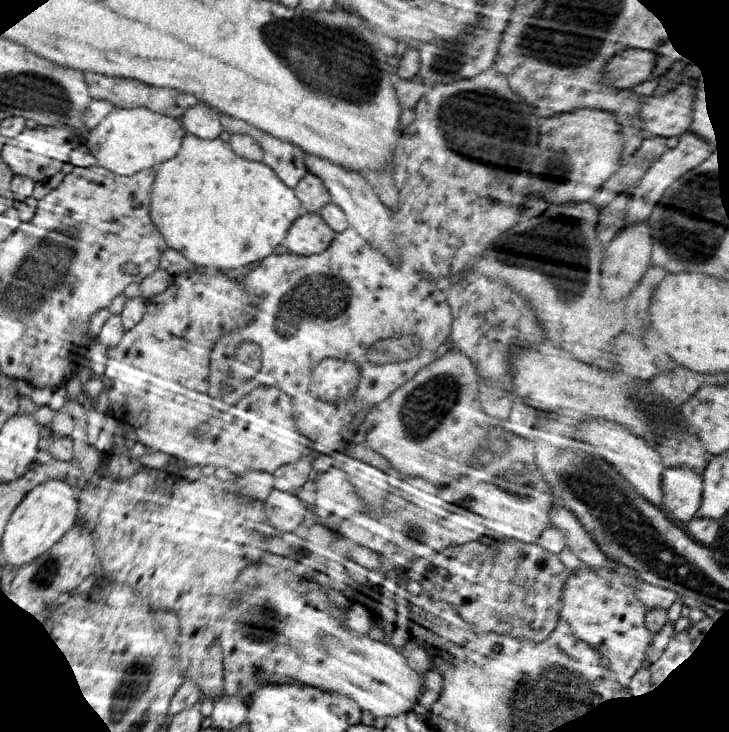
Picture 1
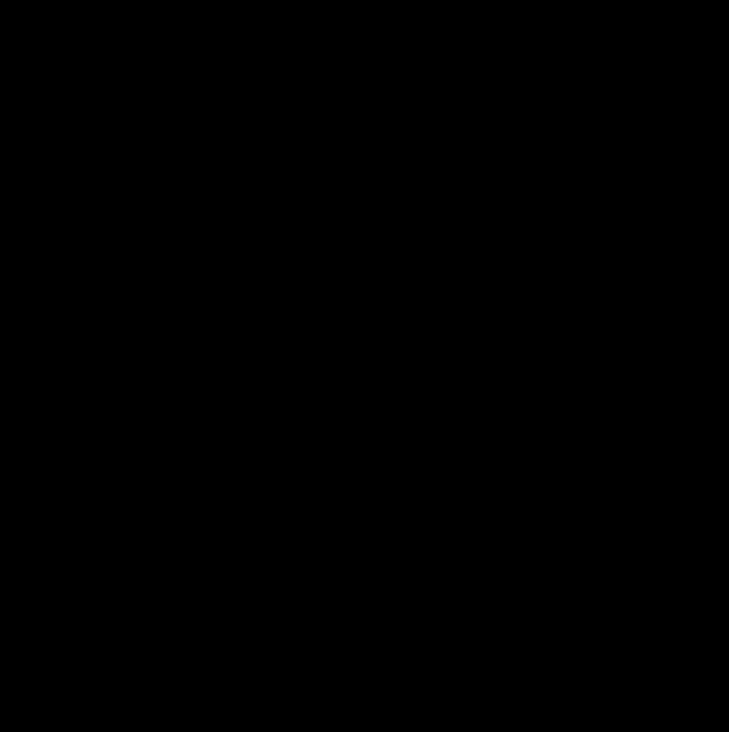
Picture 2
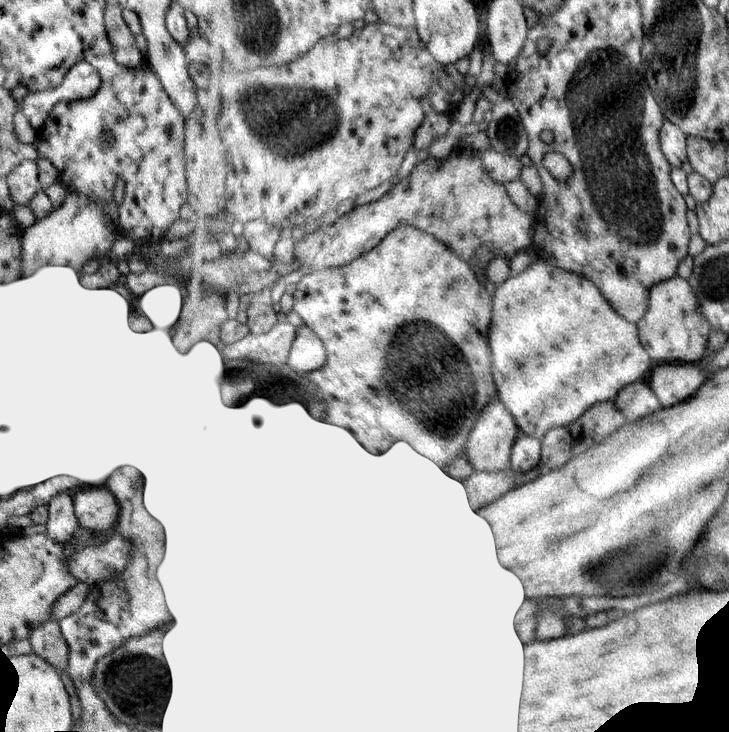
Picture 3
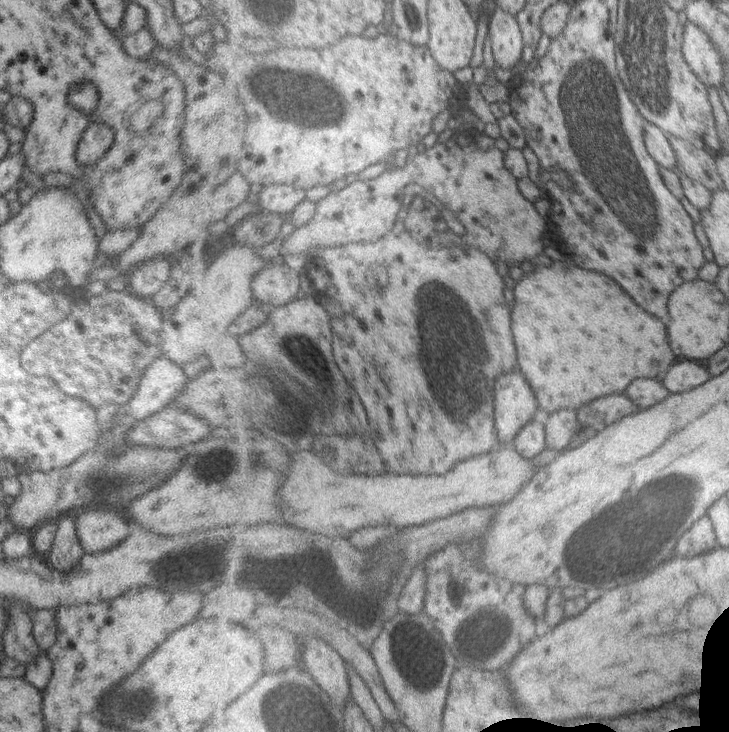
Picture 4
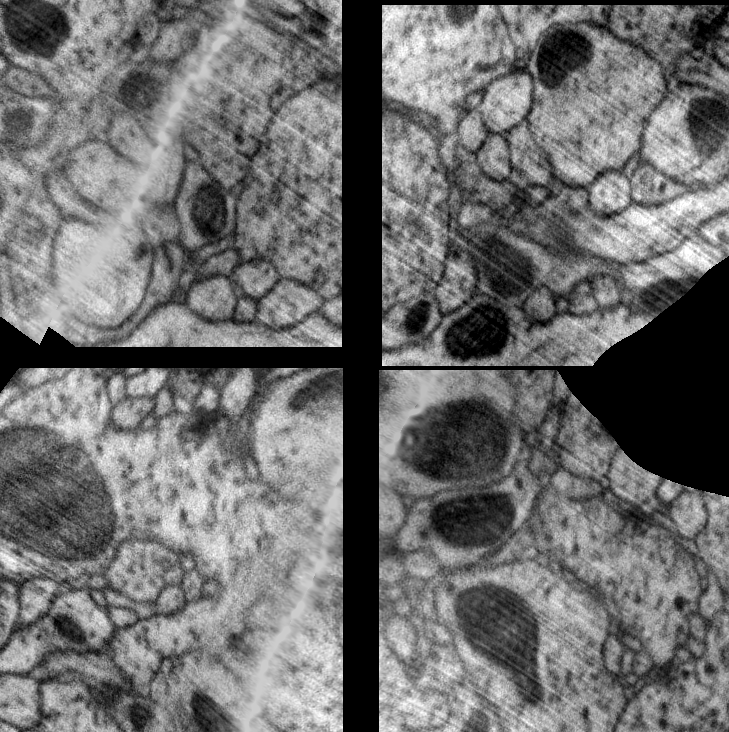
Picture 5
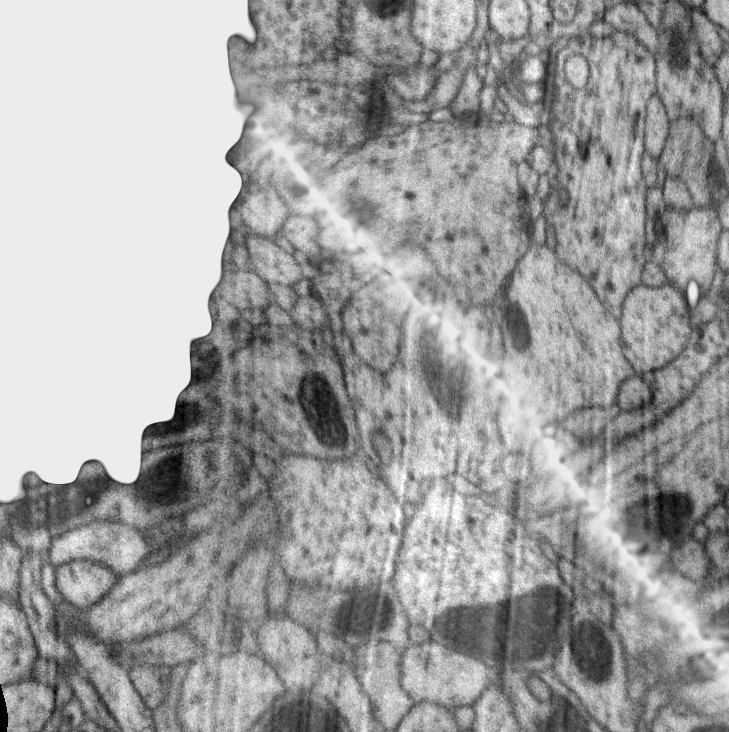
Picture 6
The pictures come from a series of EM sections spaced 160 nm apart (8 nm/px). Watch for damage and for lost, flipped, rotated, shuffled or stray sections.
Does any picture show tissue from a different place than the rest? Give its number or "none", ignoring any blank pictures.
none

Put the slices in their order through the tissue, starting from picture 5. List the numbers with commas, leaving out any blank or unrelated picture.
5, 6, 1, 4, 3

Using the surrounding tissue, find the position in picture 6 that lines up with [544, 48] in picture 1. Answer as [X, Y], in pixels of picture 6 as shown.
[550, 715]

